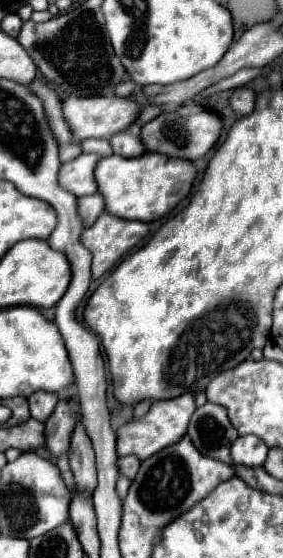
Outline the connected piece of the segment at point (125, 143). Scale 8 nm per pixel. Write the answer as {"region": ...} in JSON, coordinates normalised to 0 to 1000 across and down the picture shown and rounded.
{"region":[[[463,233],[392,244],[392,262],[406,276],[442,280],[442,283],[477,283],[477,280],[512,276],[512,262],[498,262],[498,247]]]}

